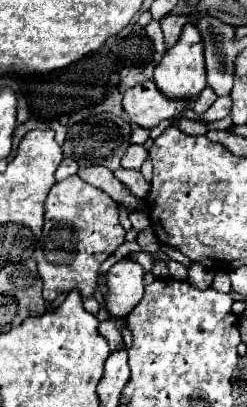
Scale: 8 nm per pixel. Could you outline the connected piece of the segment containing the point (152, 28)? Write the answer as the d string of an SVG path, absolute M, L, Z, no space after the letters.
M152 19L146 27L146 33L148 33L148 37L154 41L154 45L156 45L156 51L160 51L160 53L164 53L166 51L166 47L164 47L164 39L162 39L162 31L160 31L160 25L158 25L158 21L156 19Z

